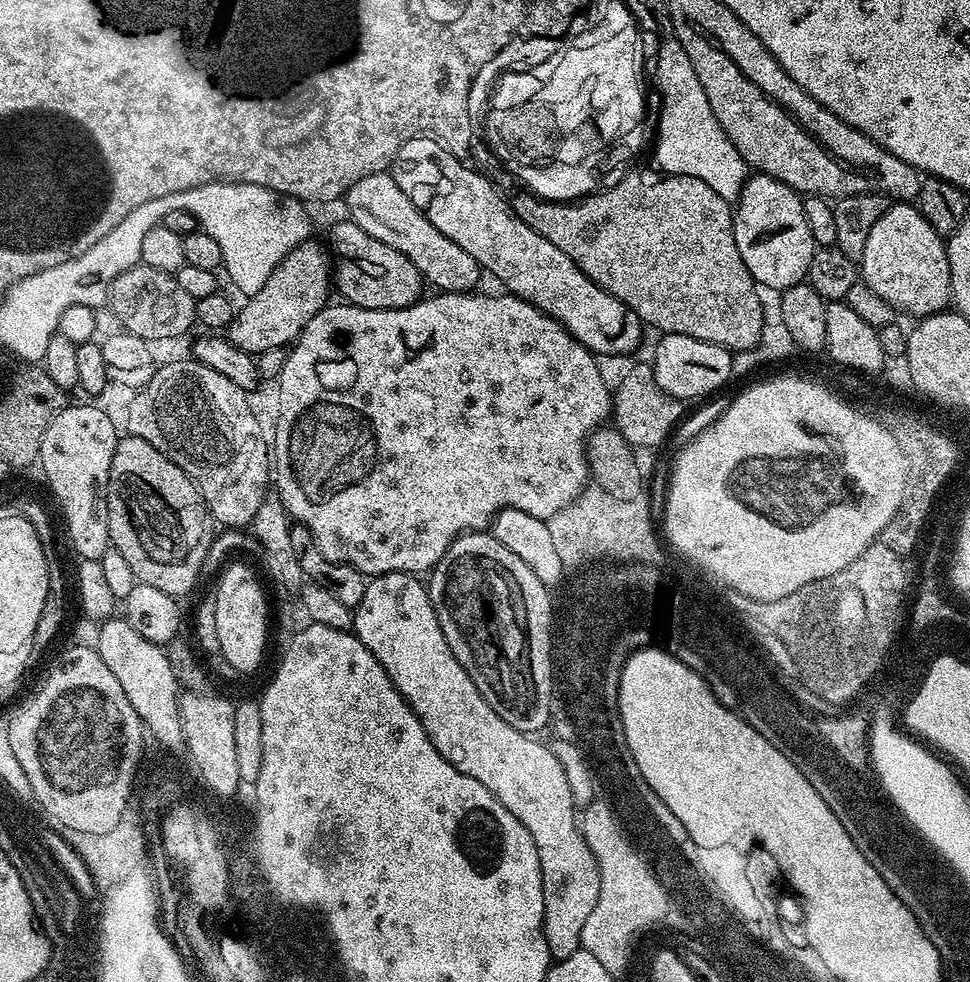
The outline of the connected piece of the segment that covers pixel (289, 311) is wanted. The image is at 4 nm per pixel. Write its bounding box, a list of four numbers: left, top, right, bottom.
[226,238,334,354]

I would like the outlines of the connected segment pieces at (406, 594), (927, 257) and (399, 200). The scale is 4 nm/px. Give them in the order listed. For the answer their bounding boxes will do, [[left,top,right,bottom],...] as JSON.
[[352,572,600,961],[858,202,952,318],[346,172,482,292]]

